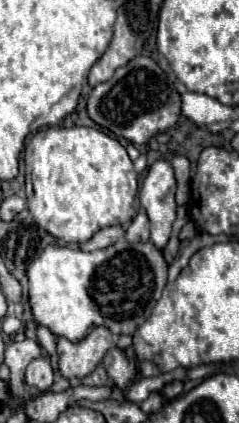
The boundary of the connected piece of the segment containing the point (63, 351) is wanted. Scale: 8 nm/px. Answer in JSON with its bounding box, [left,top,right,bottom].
[58,327,114,379]

